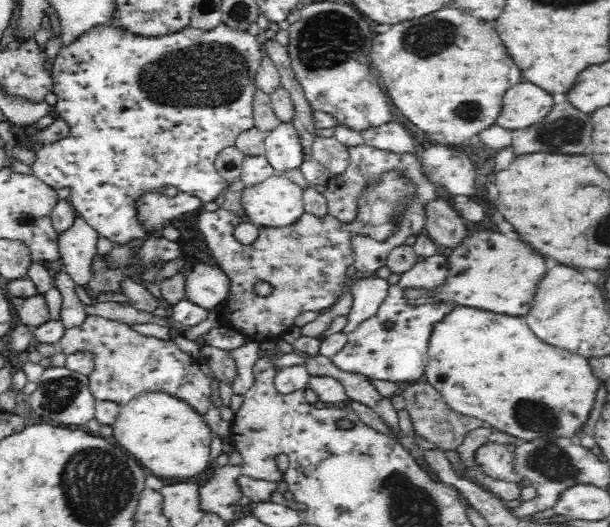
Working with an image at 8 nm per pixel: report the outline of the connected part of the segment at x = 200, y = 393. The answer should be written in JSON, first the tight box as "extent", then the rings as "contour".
{"extent":[57,314,212,418],"contour":[[[89,314],[83,324],[65,329],[57,344],[60,353],[62,352],[66,356],[82,353],[82,355],[91,357],[92,368],[91,373],[87,375],[87,384],[95,403],[111,403],[122,407],[144,394],[166,394],[170,398],[187,404],[195,414],[202,418],[208,414],[212,390],[210,388],[211,380],[202,373],[198,359],[182,352],[176,342],[171,339],[162,340],[162,338],[153,338],[152,336],[141,336],[126,323],[110,320],[103,314]]]}

